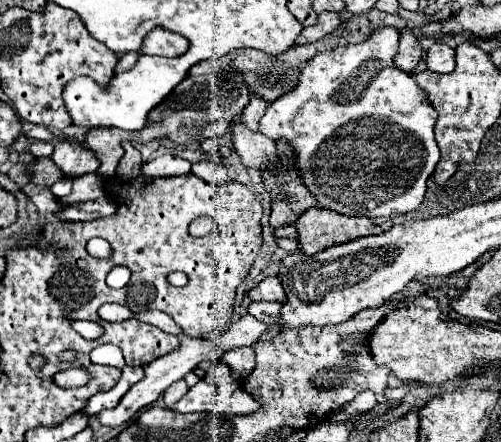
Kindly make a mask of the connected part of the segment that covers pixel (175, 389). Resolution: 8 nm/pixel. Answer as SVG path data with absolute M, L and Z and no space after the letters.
M180 379L180 381L172 383L172 385L164 391L164 403L166 403L166 407L174 405L182 395L186 395L186 391L188 391L188 385L186 385L186 381L184 381L184 379Z

